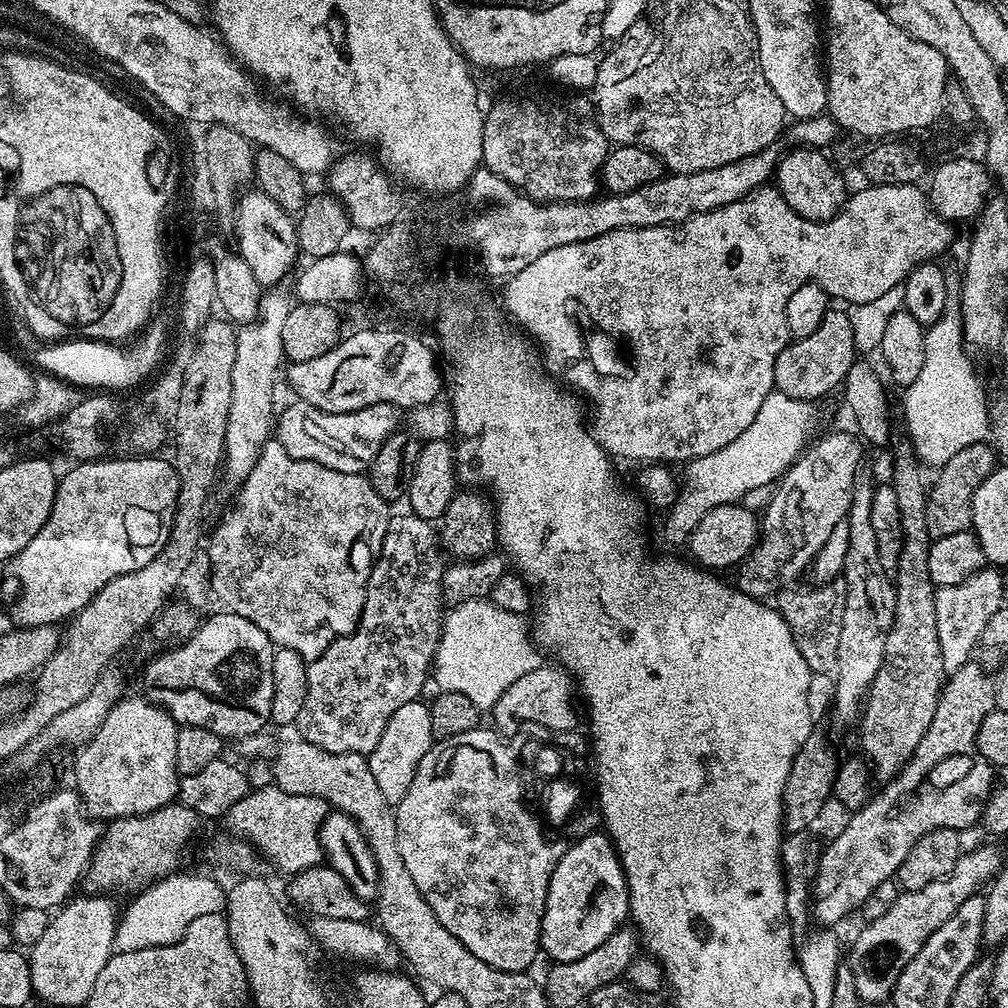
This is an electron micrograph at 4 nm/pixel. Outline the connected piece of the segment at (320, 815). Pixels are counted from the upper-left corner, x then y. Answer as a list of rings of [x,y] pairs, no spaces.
[[[271,783],[265,788],[252,788],[241,800],[234,802],[234,806],[230,806],[226,817],[227,831],[247,841],[267,863],[269,860],[276,864],[278,871],[291,878],[302,870],[325,863],[320,831],[329,811],[330,805],[322,798],[286,794],[286,790]]]

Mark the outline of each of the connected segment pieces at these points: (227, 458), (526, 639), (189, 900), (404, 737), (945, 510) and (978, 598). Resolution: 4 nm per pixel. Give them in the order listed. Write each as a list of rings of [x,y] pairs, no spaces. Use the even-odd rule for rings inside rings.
[[[276,286],[263,293],[259,315],[251,324],[243,325],[236,333],[234,375],[230,378],[230,418],[226,418],[223,479],[238,486],[254,470],[262,446],[274,432],[272,403],[276,400],[276,375],[281,375],[280,363],[285,363],[282,346],[282,326],[294,305],[291,295]]]
[[[472,597],[455,603],[449,613],[445,613],[441,623],[439,644],[436,647],[432,663],[432,678],[443,692],[456,691],[474,702],[481,710],[491,709],[498,698],[505,692],[506,687],[513,685],[523,674],[541,667],[539,652],[534,645],[530,628],[526,626],[523,615],[506,611],[495,605],[491,599]]]
[[[173,874],[171,876],[165,876],[164,879],[156,881],[154,884],[148,885],[147,888],[135,893],[131,897],[132,900],[128,904],[128,909],[123,909],[122,915],[119,917],[116,926],[116,942],[114,945],[116,952],[129,952],[130,950],[142,950],[143,948],[149,948],[150,946],[166,946],[167,944],[173,944],[175,940],[180,940],[182,934],[186,930],[186,926],[190,926],[190,922],[194,922],[194,918],[202,918],[202,914],[214,914],[215,912],[224,912],[226,908],[226,888],[225,885],[220,885],[218,881],[211,880],[208,876],[180,876],[181,874]]]
[[[423,699],[406,702],[398,706],[394,714],[390,714],[390,722],[386,722],[386,730],[382,730],[382,738],[378,738],[378,746],[374,746],[374,750],[367,755],[370,774],[374,774],[374,782],[378,782],[386,802],[390,802],[393,806],[402,802],[418,770],[418,762],[426,758],[433,743],[431,707]]]
[[[987,443],[971,444],[966,450],[958,450],[950,462],[946,462],[935,473],[936,481],[928,488],[926,526],[933,540],[946,538],[946,534],[967,532],[972,527],[972,503],[978,486],[997,467],[998,456]]]
[[[985,566],[981,572],[966,578],[958,586],[936,589],[936,617],[938,618],[938,642],[942,650],[942,666],[951,674],[973,659],[972,647],[979,645],[980,635],[990,616],[1002,605],[1003,578],[995,567]]]

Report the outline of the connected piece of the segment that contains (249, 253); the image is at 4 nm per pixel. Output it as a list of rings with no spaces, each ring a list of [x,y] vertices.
[[[261,190],[253,191],[245,191],[236,201],[235,247],[262,286],[276,286],[284,282],[280,280],[287,278],[288,271],[296,264],[296,256],[301,255],[296,239],[297,221],[273,198]]]

